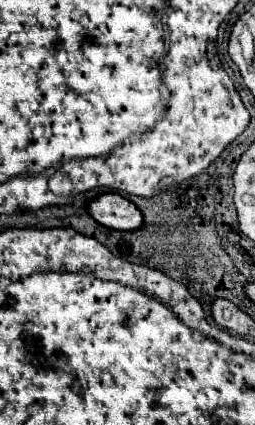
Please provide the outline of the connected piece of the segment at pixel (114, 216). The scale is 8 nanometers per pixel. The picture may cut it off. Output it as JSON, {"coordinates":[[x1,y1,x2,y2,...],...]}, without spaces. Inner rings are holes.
{"coordinates":[[101,193,87,203,87,213,105,227,119,231,135,231,143,225,141,211,117,193]]}

